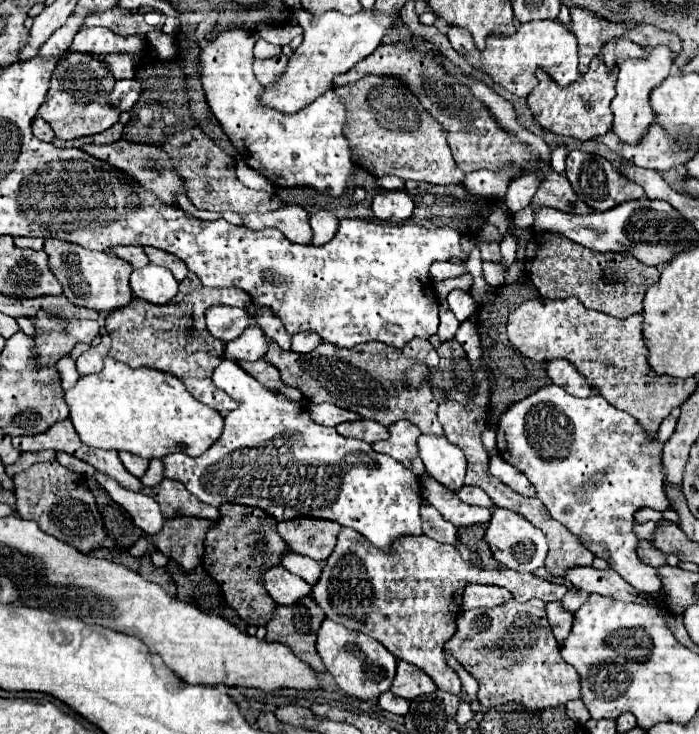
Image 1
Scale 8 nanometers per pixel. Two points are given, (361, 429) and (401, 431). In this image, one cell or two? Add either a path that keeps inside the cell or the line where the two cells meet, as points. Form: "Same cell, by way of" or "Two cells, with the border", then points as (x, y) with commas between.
Two cells, with the border (372, 445), (375, 442), (378, 442), (379, 440), (386, 440), (389, 437), (389, 431), (387, 430), (387, 427)

